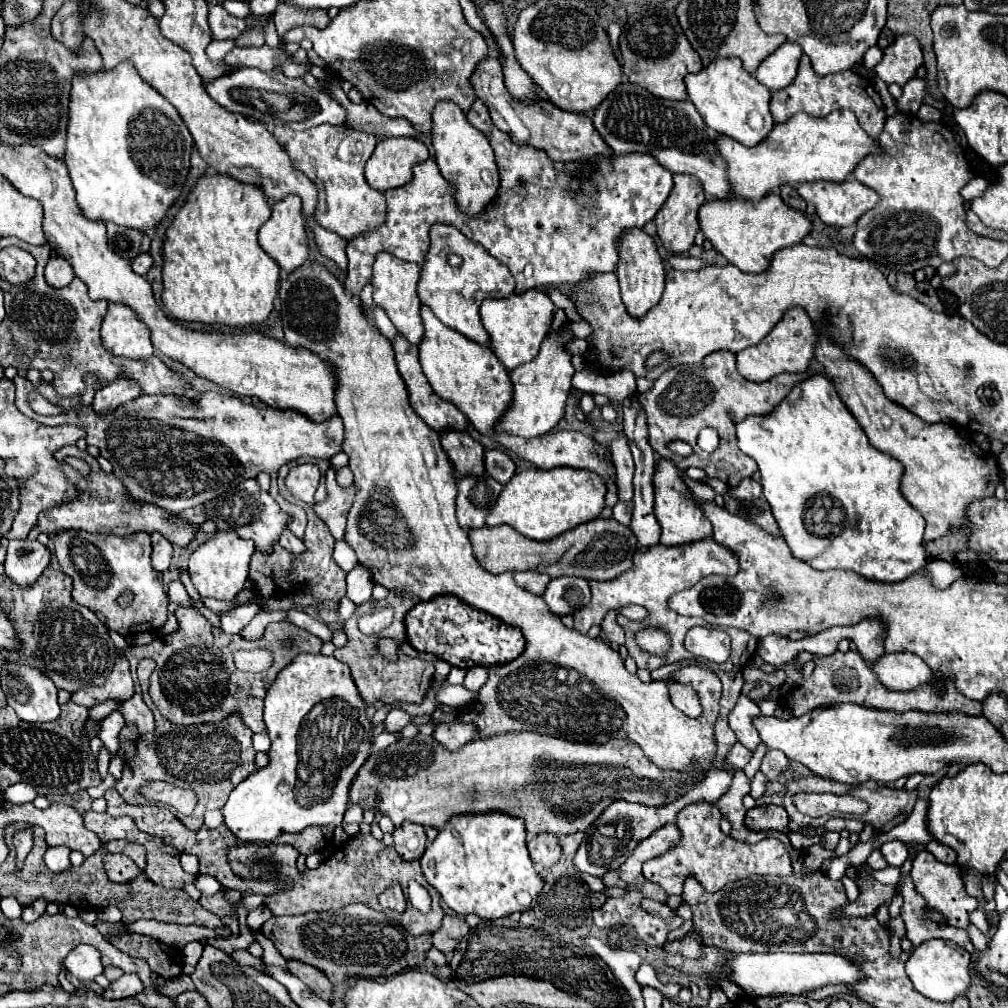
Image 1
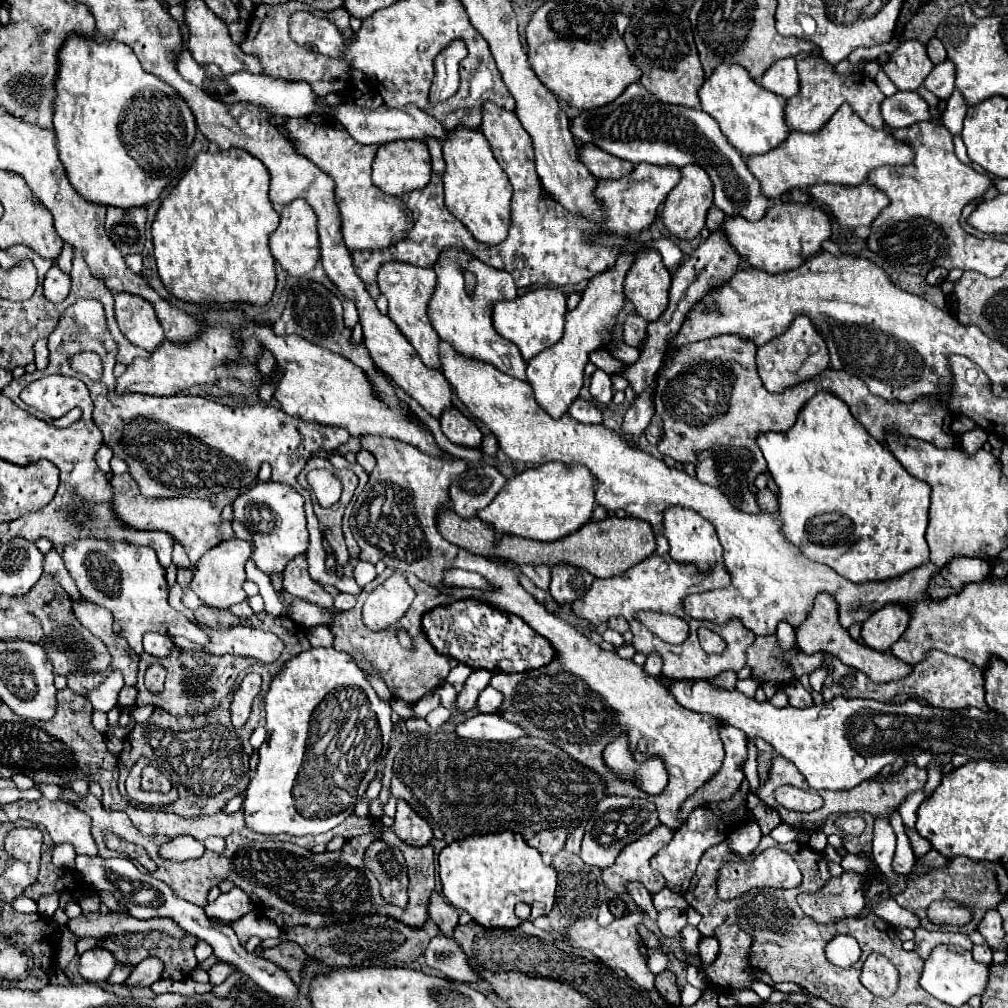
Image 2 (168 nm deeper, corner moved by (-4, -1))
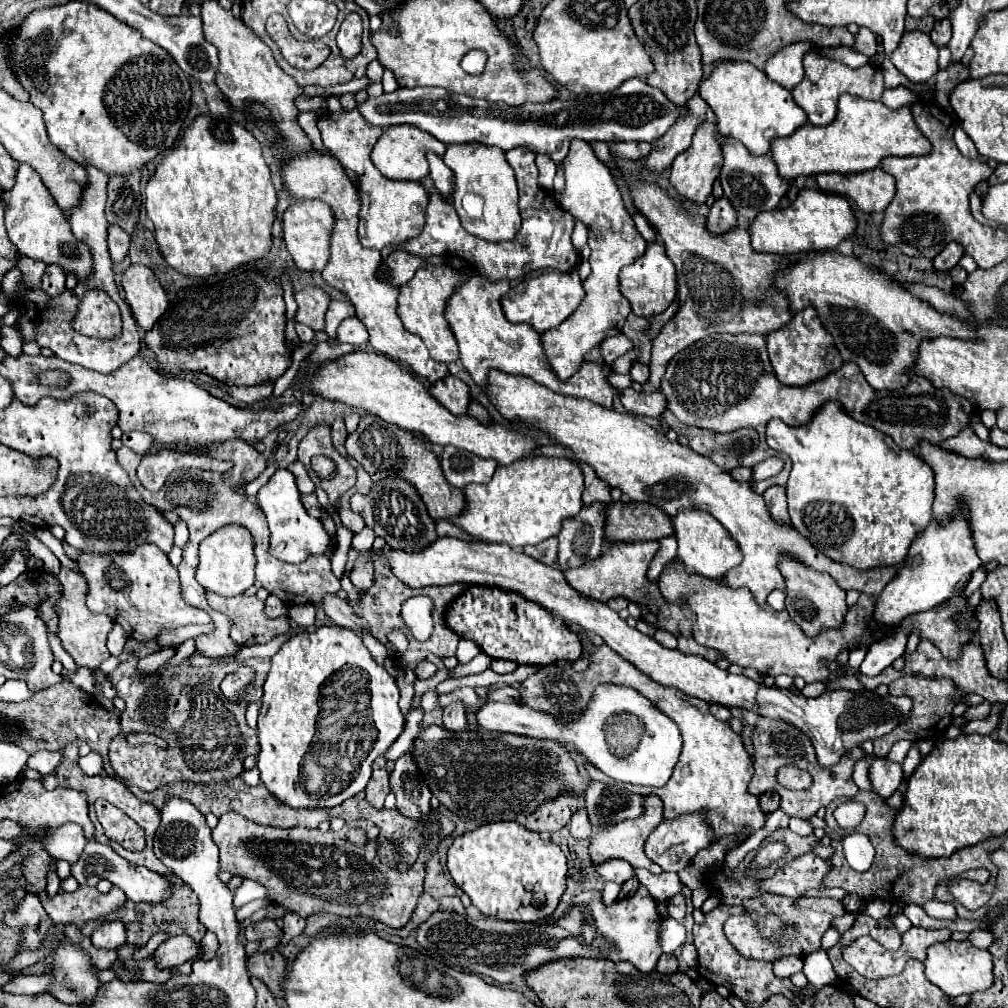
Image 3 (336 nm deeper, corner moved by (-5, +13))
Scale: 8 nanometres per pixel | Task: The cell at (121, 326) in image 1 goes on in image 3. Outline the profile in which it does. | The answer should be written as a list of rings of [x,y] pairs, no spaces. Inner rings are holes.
[[[130,264],[122,274],[122,288],[138,326],[150,330],[168,306],[168,296],[158,278],[144,264]]]

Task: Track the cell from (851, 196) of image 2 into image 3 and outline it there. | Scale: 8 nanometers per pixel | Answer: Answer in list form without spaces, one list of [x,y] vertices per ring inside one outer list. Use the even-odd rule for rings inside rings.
[[[882,168],[860,174],[818,174],[816,180],[824,192],[850,198],[864,212],[886,210],[896,194],[894,176]]]

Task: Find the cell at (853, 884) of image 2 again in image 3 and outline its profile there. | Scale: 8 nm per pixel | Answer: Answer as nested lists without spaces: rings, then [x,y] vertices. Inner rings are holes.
[[[812,852],[798,856],[790,864],[776,870],[768,880],[760,880],[758,888],[770,894],[802,898],[808,888],[822,888],[822,878],[830,870],[830,862],[814,856]]]

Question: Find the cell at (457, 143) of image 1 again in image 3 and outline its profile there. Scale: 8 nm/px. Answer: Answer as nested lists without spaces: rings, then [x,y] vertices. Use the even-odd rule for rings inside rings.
[[[456,144],[448,146],[444,164],[454,172],[454,208],[460,216],[462,228],[486,242],[514,240],[520,228],[518,214],[518,188],[514,170],[504,158],[504,150],[484,144]]]

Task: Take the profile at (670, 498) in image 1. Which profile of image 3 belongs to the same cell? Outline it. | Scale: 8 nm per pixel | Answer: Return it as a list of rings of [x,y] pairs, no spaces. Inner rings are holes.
[[[680,510],[680,514],[672,520],[678,540],[678,560],[686,566],[688,572],[700,574],[704,578],[724,578],[728,570],[736,568],[742,562],[742,552],[738,542],[726,532],[726,528],[710,514],[702,510]]]

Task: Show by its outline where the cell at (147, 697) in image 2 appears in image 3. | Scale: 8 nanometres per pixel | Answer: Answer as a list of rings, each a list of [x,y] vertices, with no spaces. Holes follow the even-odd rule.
[[[207,592],[206,598],[209,605],[216,611],[234,616],[232,622],[232,640],[238,646],[246,644],[258,644],[260,636],[264,636],[264,642],[270,642],[274,636],[288,632],[290,624],[288,618],[276,618],[270,620],[264,614],[264,602],[256,596],[234,596],[224,598],[214,592]]]

